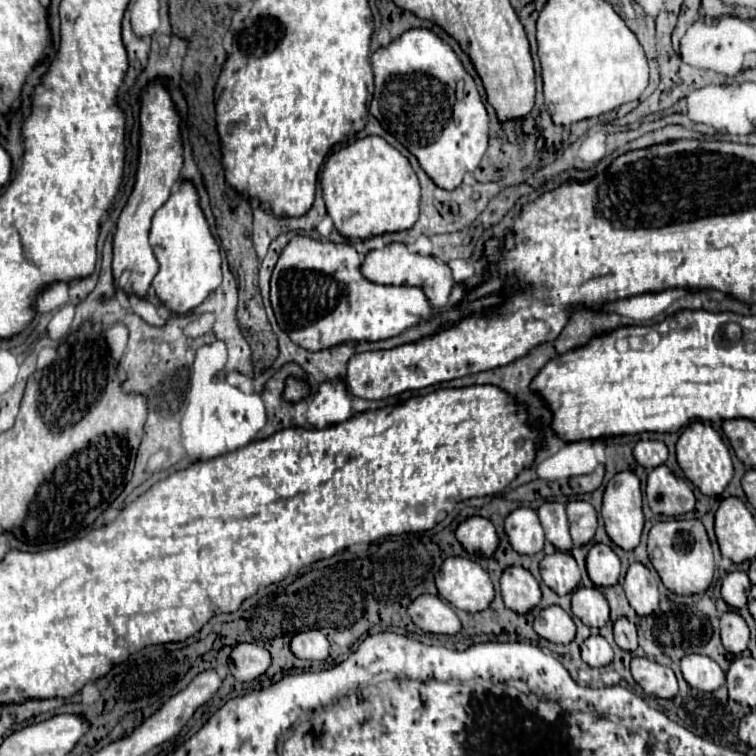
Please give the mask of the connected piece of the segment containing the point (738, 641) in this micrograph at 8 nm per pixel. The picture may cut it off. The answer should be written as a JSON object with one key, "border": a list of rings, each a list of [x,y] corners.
{"border":[[[729,610],[721,616],[721,640],[729,654],[741,654],[743,650],[747,650],[749,626],[733,610]]]}

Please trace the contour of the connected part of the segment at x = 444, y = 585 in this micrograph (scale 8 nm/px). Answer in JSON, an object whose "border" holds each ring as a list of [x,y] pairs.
{"border":[[[447,558],[435,576],[439,596],[459,610],[487,610],[495,598],[489,574],[469,558]]]}

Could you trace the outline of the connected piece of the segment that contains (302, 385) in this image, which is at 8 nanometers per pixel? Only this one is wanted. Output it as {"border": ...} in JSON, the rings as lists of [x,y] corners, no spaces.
{"border":[[[289,378],[287,380],[287,386],[285,386],[285,392],[283,392],[283,398],[289,400],[289,402],[297,402],[301,398],[305,398],[307,394],[311,394],[313,388],[309,386],[307,380],[297,380],[297,378]]]}

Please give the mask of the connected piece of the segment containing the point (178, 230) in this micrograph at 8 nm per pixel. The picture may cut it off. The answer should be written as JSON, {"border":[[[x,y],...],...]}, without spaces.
{"border":[[[181,182],[169,200],[157,210],[151,226],[151,246],[161,264],[153,278],[157,298],[173,314],[189,314],[221,284],[221,250],[211,236],[209,224],[191,182]]]}

